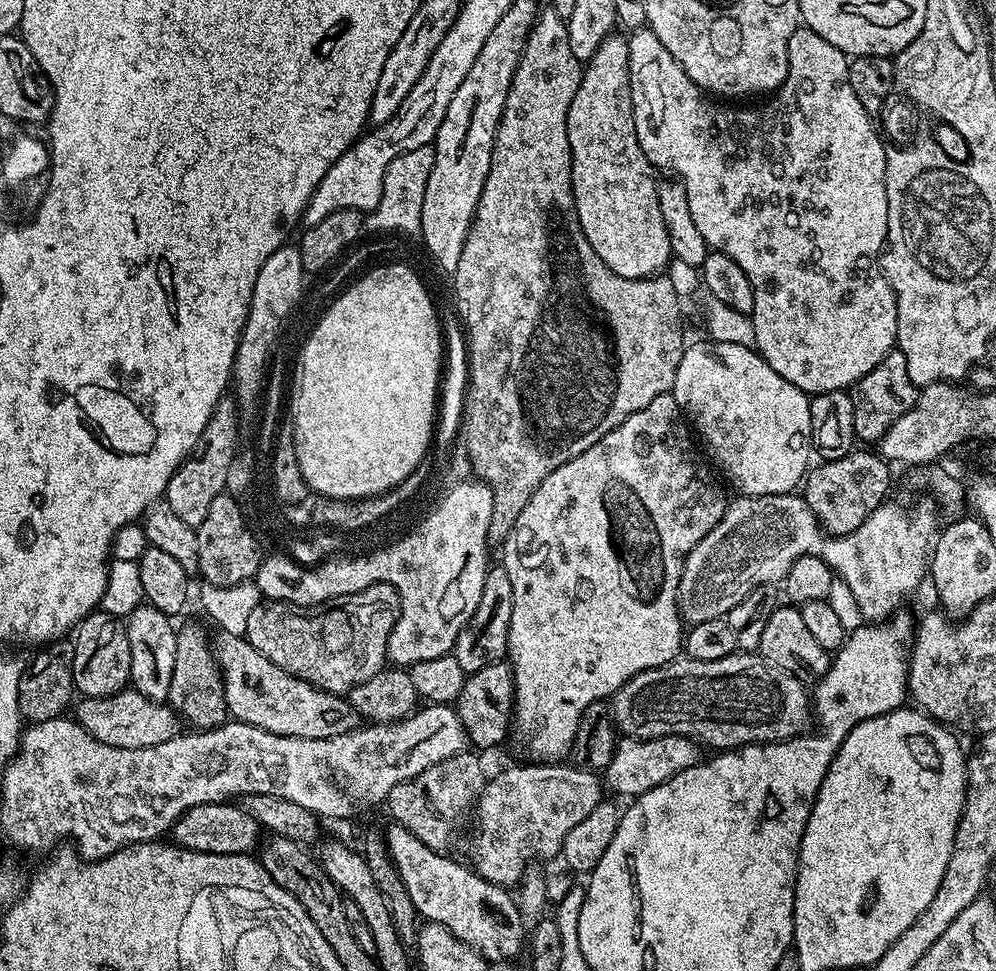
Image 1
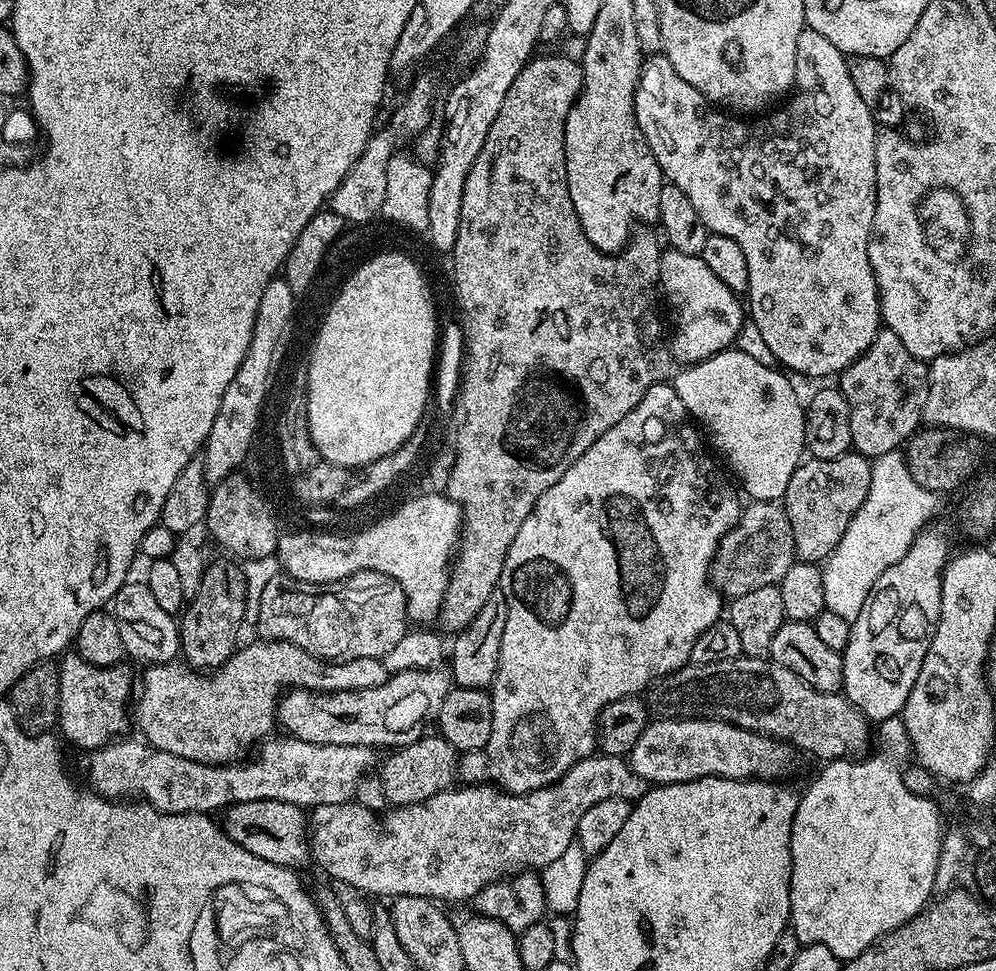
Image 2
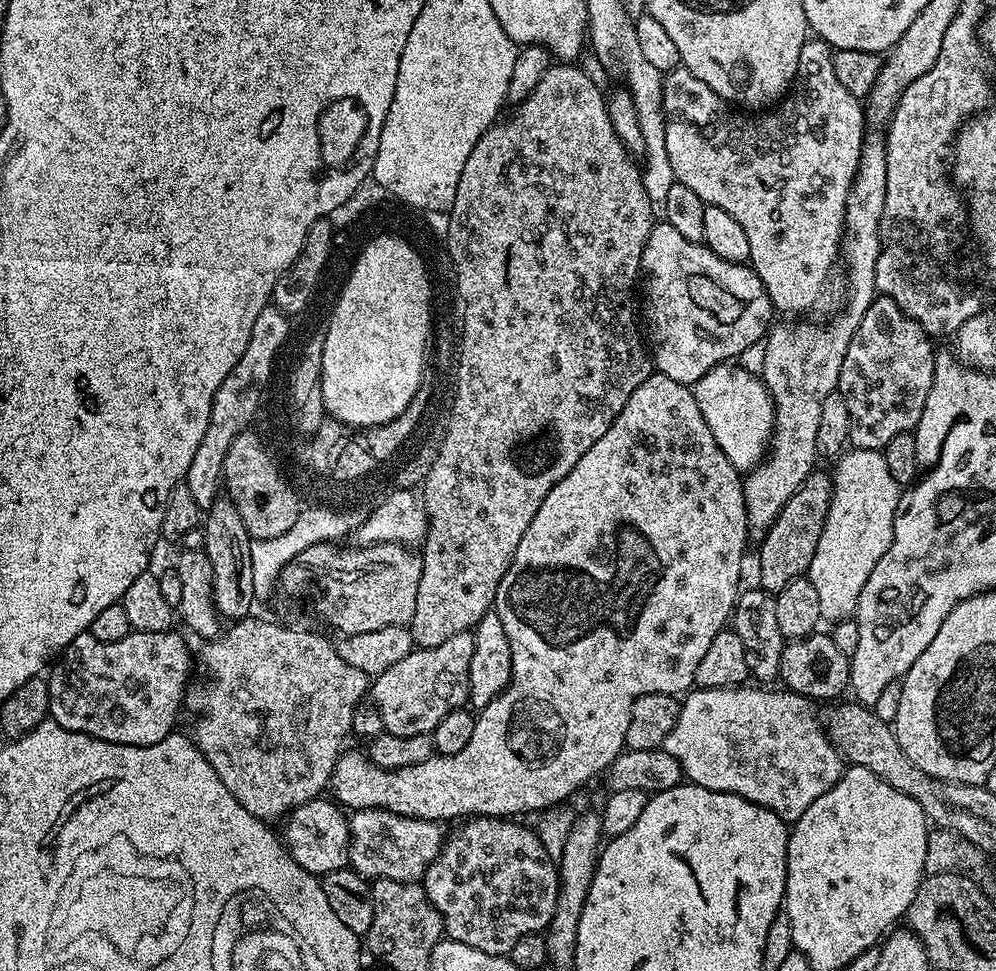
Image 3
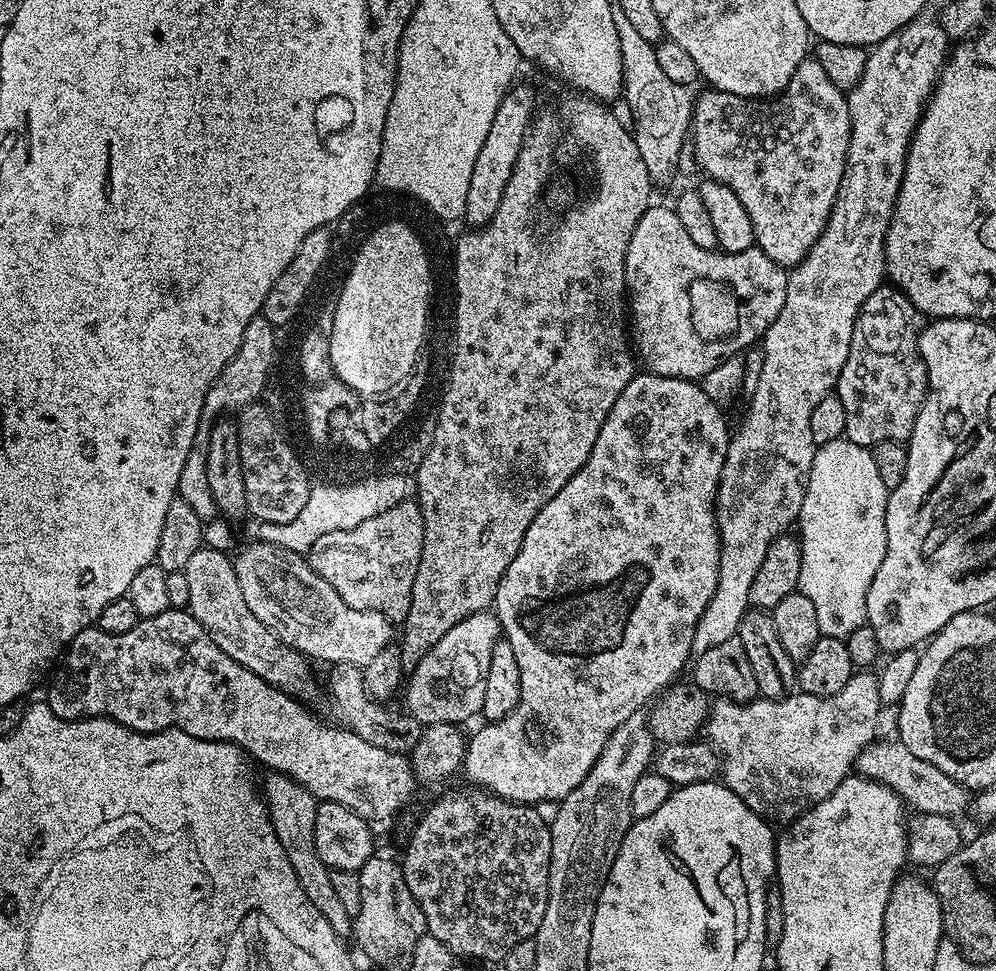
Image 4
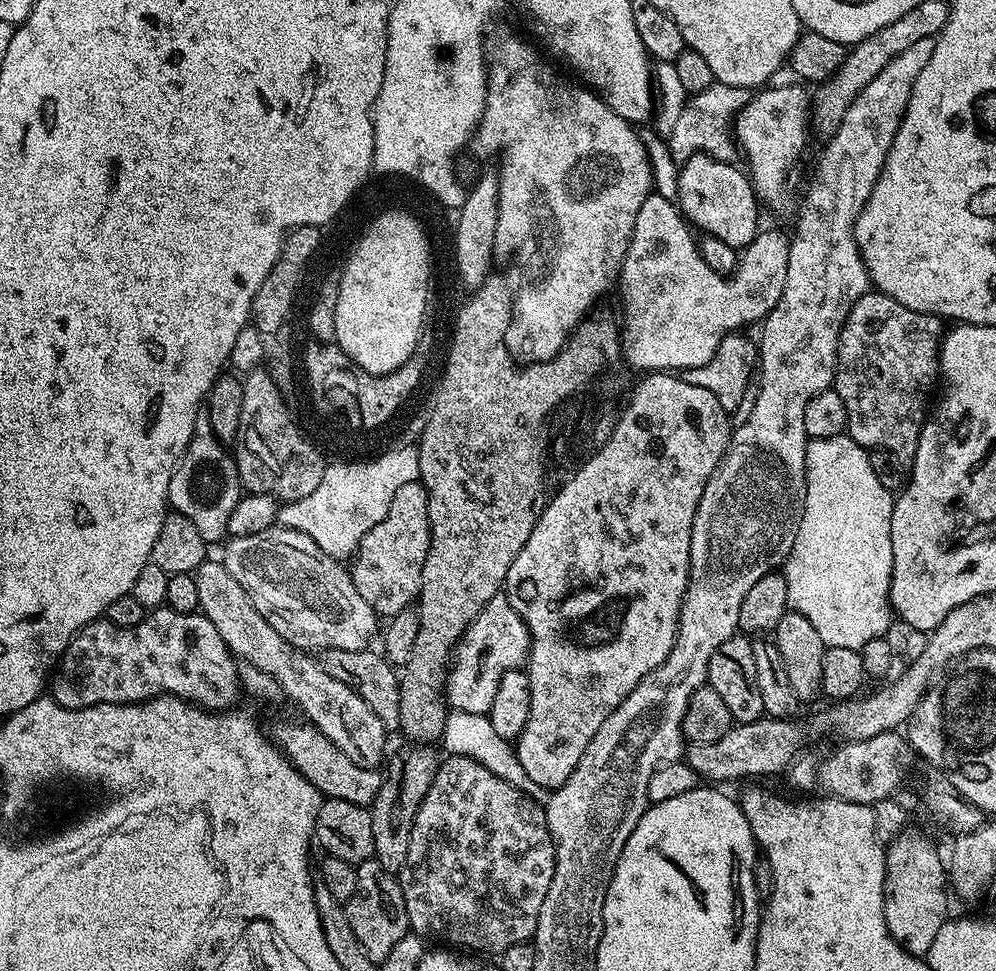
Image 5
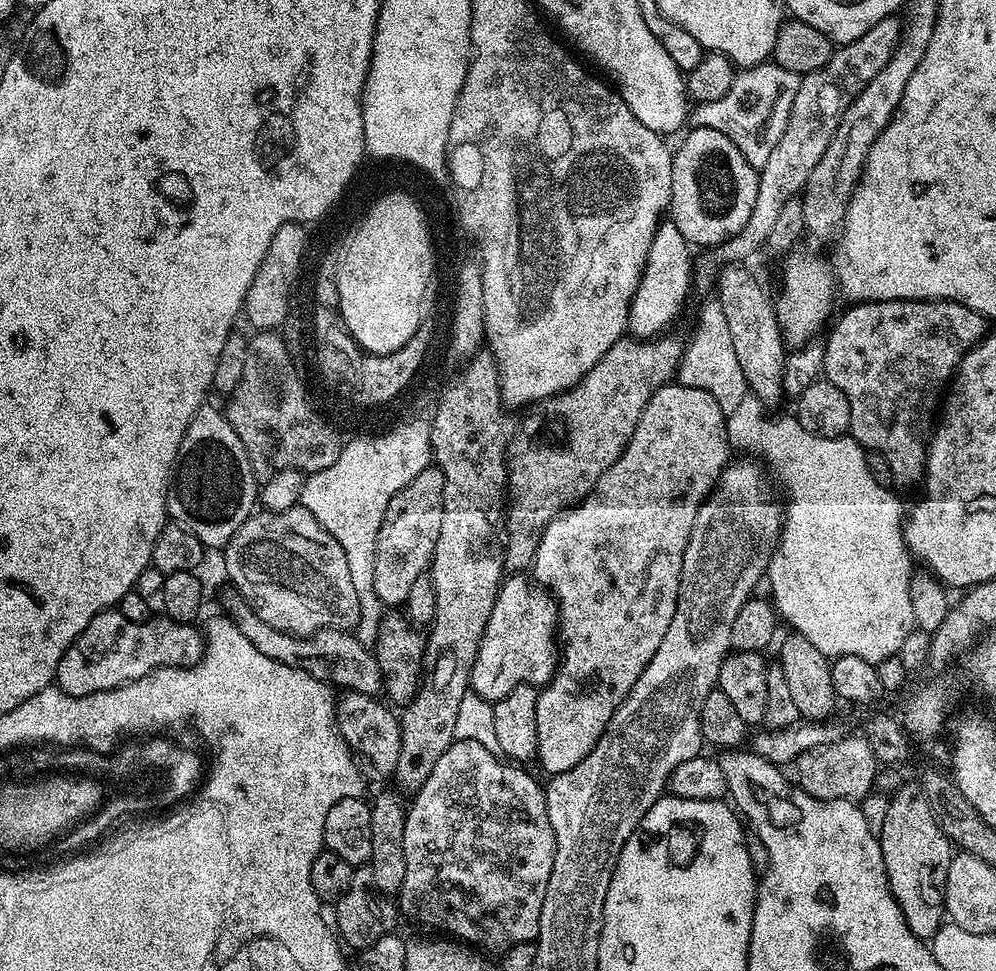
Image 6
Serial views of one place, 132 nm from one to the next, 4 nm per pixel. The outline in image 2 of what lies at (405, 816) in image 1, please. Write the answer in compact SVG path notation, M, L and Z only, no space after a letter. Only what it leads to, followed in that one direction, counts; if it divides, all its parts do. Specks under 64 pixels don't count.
M439 734L424 736L413 744L405 743L389 756L392 757L385 762L380 772L378 770L378 779L382 790L386 790L389 805L421 804L434 794L453 787L458 772L458 753Z

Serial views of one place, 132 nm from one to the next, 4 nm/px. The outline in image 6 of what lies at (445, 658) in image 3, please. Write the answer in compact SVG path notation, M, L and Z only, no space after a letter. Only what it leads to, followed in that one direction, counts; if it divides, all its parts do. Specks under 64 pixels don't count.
M512 574L500 585L490 622L476 655L471 691L491 702L506 698L519 684L547 685L558 667L558 601L528 574Z

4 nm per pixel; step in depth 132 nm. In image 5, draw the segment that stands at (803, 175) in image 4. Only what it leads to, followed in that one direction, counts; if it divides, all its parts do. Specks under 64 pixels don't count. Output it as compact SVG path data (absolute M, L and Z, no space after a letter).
M792 83L796 84L784 84L781 86L781 88L772 88L773 86L770 86L765 90L759 91L756 94L758 96L753 95L751 99L749 99L748 105L743 108L742 111L736 113L734 117L734 140L735 143L742 149L742 156L744 152L745 158L748 159L748 168L746 167L746 175L752 182L752 188L754 191L756 191L757 201L759 201L759 203L764 206L767 206L767 204L769 204L769 206L772 207L776 212L782 211L783 208L786 207L787 204L792 200L792 191L794 191L796 188L796 171L799 170L800 159L803 158L804 151L806 151L808 148L808 128L810 132L810 125L812 124L812 101L810 99L810 92L807 92L809 89L805 87L803 83Z

